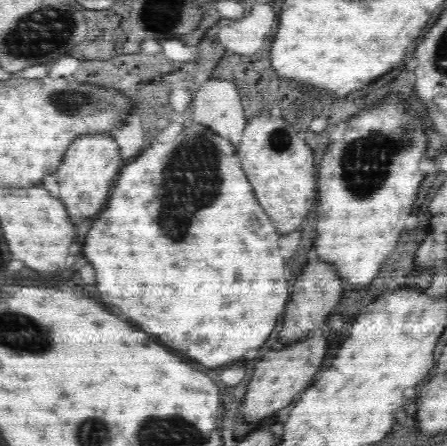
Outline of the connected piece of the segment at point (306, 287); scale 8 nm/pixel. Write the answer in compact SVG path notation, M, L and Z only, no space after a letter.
M314 261L314 264L308 264L302 268L302 274L295 280L292 288L292 296L286 304L286 314L284 314L284 324L280 332L280 342L284 344L294 344L306 338L306 334L314 328L325 327L331 324L333 311L344 291L343 280L337 275L337 268L333 267L329 261Z

